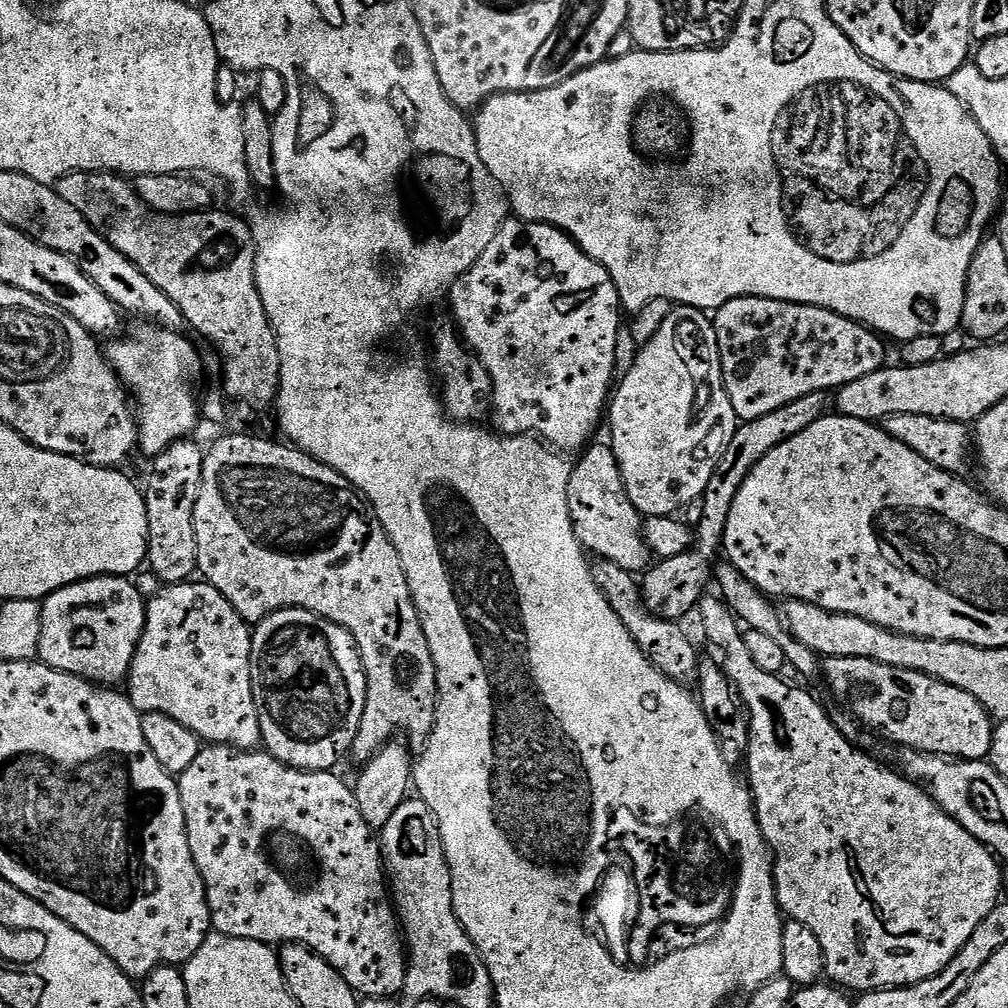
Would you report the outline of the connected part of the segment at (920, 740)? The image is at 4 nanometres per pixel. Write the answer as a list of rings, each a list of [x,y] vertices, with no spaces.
[[[829,656],[823,661],[822,676],[828,679],[833,694],[849,708],[847,711],[857,721],[865,720],[870,727],[885,732],[899,746],[910,747],[915,752],[933,752],[936,756],[954,760],[982,760],[992,751],[992,717],[980,705],[978,698],[966,694],[966,690],[958,690],[958,686],[950,686],[914,670],[882,666],[882,662],[874,662],[870,658]]]

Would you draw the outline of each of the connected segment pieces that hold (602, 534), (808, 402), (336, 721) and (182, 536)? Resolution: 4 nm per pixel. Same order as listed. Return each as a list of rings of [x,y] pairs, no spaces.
[[[607,443],[595,444],[583,453],[585,456],[580,461],[575,461],[570,474],[568,505],[574,534],[585,553],[614,562],[614,566],[622,566],[622,570],[627,572],[643,573],[650,564],[650,553],[644,541],[643,519],[626,494],[620,467],[611,447]]]
[[[815,392],[814,394],[806,394],[806,398],[798,398],[798,402],[790,402],[786,406],[781,406],[779,410],[774,410],[770,414],[762,414],[762,418],[743,421],[737,427],[734,438],[730,438],[730,446],[726,446],[726,450],[722,450],[722,458],[718,458],[718,466],[714,466],[714,474],[710,474],[710,482],[706,482],[706,490],[699,501],[700,532],[698,528],[698,539],[695,541],[694,550],[678,554],[678,558],[666,558],[653,563],[643,573],[642,597],[644,606],[650,614],[663,620],[680,622],[683,621],[683,616],[691,608],[693,611],[699,605],[700,597],[705,595],[707,589],[704,587],[710,584],[714,576],[714,559],[712,560],[712,556],[717,555],[719,557],[724,547],[724,535],[726,534],[726,522],[730,518],[730,506],[734,502],[734,498],[738,498],[738,490],[742,486],[742,482],[746,482],[750,470],[754,470],[754,466],[758,466],[758,462],[762,462],[762,458],[766,454],[770,454],[770,450],[774,450],[774,446],[794,438],[794,434],[802,434],[802,430],[806,430],[806,426],[814,426],[814,422],[818,422],[823,416],[829,415],[829,412],[829,393]]]
[[[283,608],[270,614],[255,625],[252,634],[252,685],[254,686],[254,702],[258,706],[258,722],[263,747],[274,757],[291,768],[301,768],[304,772],[326,772],[335,769],[340,760],[340,752],[336,744],[350,746],[358,734],[358,722],[362,722],[362,710],[366,706],[366,674],[362,666],[360,652],[356,648],[354,638],[340,624],[330,622],[310,610],[301,608]]]
[[[185,438],[176,440],[162,454],[158,454],[151,461],[151,468],[146,475],[146,481],[142,491],[144,501],[148,509],[148,555],[146,557],[147,567],[154,574],[158,574],[161,585],[183,584],[191,581],[197,575],[198,569],[198,541],[194,538],[194,506],[198,502],[198,494],[202,486],[202,466],[204,465],[205,449],[195,444],[195,439]]]

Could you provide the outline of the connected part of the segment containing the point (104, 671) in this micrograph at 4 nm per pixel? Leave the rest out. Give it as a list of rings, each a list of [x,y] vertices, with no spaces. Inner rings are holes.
[[[95,576],[92,580],[79,580],[77,584],[60,588],[44,597],[40,609],[42,630],[38,659],[41,664],[49,664],[52,668],[81,676],[101,686],[119,685],[116,683],[119,680],[121,683],[127,677],[146,622],[146,598],[131,579],[123,576]]]

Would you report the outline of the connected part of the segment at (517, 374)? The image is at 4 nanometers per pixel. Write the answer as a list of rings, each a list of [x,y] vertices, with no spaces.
[[[509,218],[500,227],[498,234],[494,234],[494,242],[490,242],[490,246],[486,246],[482,258],[478,258],[478,262],[474,262],[474,266],[470,266],[470,270],[466,270],[466,274],[462,274],[452,283],[451,300],[452,312],[456,315],[454,323],[465,345],[470,349],[472,355],[478,357],[482,366],[486,366],[492,379],[490,420],[497,424],[495,427],[506,436],[535,434],[541,441],[547,442],[557,450],[580,447],[583,449],[593,439],[591,436],[595,434],[596,427],[599,424],[601,427],[602,417],[605,415],[606,405],[609,403],[610,393],[614,388],[613,380],[616,372],[614,348],[616,347],[618,330],[622,327],[622,320],[620,320],[622,305],[618,298],[618,290],[608,271],[594,258],[581,252],[575,240],[560,228],[555,228],[553,224],[539,224],[533,220]]]

